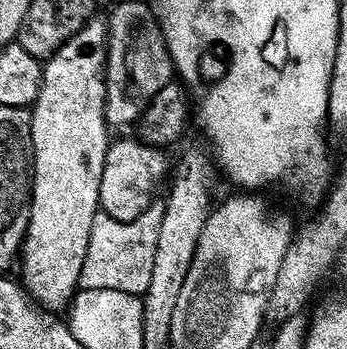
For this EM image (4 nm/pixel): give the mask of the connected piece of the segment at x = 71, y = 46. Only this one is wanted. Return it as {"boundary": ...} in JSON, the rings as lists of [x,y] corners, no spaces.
{"boundary":[[[92,16],[57,53],[43,62],[41,92],[31,110],[31,211],[21,247],[21,282],[26,293],[48,312],[66,311],[74,298],[86,249],[89,248],[93,216],[101,210],[101,172],[105,168],[105,152],[109,145],[109,127],[103,119],[106,68],[107,23],[102,17]]]}

